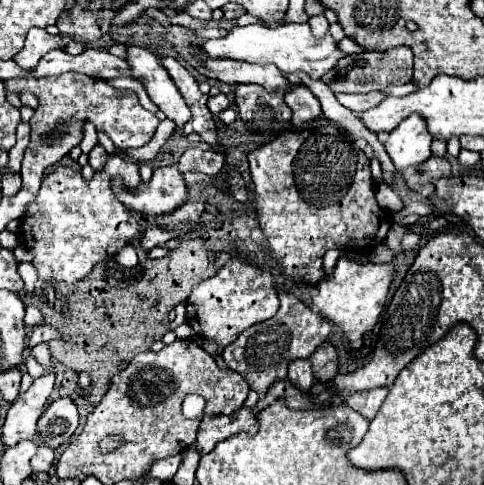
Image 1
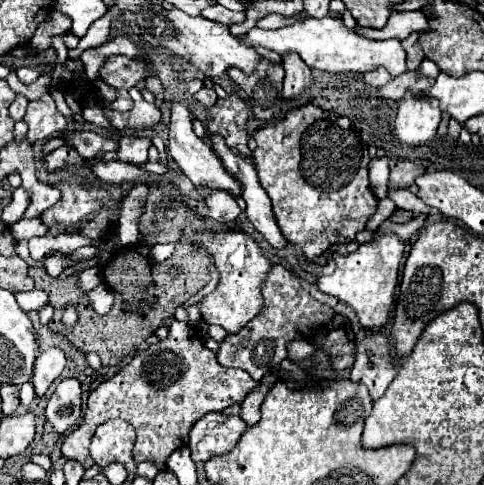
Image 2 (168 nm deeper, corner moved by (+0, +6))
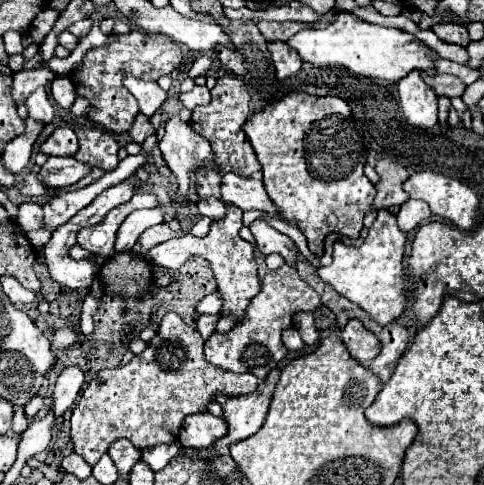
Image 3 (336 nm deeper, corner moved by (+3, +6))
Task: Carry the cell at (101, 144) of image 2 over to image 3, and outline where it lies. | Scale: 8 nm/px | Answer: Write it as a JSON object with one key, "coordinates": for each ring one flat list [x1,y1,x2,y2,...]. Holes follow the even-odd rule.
{"coordinates":[[72,128,54,130,54,134,40,146,40,152,48,156,74,156,76,150,78,150,78,138]]}

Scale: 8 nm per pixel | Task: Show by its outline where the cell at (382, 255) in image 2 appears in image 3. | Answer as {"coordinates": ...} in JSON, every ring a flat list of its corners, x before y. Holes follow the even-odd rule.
{"coordinates":[[380,210,366,240,360,246,348,246,344,242,334,244,334,260,328,266,318,266,318,276,332,284,338,294,348,298,366,310,378,324,386,326,394,322,408,306,408,284,404,274,404,250,408,234,396,224,396,216,388,210]]}

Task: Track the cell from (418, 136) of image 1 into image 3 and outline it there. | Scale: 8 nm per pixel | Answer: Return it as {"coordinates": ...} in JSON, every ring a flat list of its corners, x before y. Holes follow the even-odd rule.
{"coordinates":[[412,70,398,82,402,112,408,124,432,128,438,122,438,94,422,80,418,70]]}

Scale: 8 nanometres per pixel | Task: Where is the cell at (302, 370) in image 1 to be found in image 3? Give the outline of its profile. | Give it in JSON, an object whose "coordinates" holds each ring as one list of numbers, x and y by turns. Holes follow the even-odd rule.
{"coordinates":[[294,326,284,330,284,346,288,350,302,350,304,348,304,342,302,342,302,338,300,338,300,334,298,334,298,330]]}

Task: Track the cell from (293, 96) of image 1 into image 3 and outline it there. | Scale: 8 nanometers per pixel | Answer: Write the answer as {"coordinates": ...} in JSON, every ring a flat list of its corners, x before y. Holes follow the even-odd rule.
{"coordinates":[[268,42,268,50,272,54,272,60,274,60,274,66,276,66,276,78,278,80,284,80,288,76,294,76,300,66,302,66,302,60,298,56,298,52,294,48,290,48,286,42]]}

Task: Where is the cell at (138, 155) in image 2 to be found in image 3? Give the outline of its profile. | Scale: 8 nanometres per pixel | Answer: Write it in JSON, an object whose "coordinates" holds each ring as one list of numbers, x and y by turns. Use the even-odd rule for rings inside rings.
{"coordinates":[[138,114,138,116,136,116,136,120,134,120,134,126,132,126,132,130,130,130,130,138,132,138,134,142,142,144,142,142,144,142,144,138,146,138,146,136,150,136,150,134,156,134,156,128,152,126,152,122,150,122,150,118,148,118,148,116]]}

